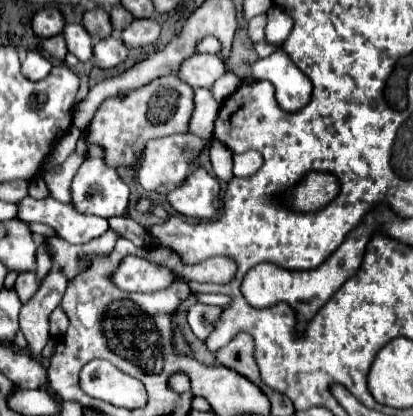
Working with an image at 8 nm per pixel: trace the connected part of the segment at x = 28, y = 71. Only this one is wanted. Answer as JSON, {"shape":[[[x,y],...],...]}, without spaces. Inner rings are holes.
{"shape":[[[30,50],[26,54],[26,58],[22,60],[22,74],[28,80],[42,80],[48,76],[50,70],[52,70],[52,62],[48,58],[44,58],[40,52]]]}

